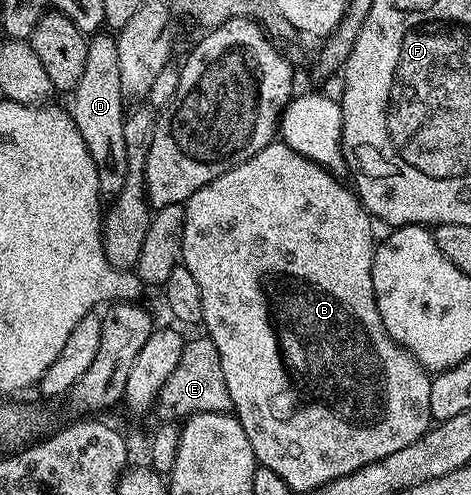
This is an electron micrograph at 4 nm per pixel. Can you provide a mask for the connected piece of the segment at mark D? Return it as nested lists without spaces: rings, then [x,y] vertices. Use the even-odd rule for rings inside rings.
[[[98,32],[88,39],[87,61],[83,77],[71,92],[71,113],[91,160],[95,160],[99,172],[99,188],[102,195],[115,196],[127,180],[127,140],[123,140],[123,124],[127,113],[127,99],[119,80],[119,48],[112,33]]]

